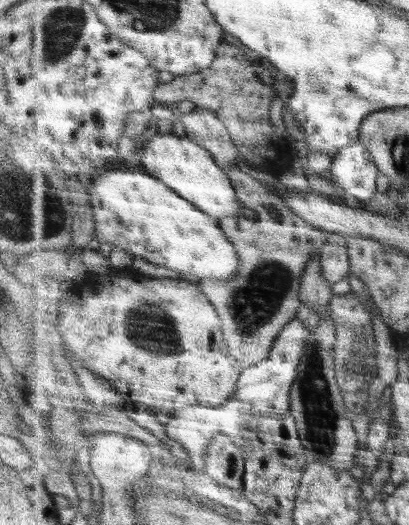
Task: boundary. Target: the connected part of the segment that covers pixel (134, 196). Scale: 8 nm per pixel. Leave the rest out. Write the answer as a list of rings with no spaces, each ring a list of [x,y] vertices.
[[[126,162],[97,175],[85,199],[93,199],[95,209],[96,238],[101,243],[111,243],[134,256],[144,257],[153,264],[177,273],[193,274],[201,279],[232,280],[243,267],[235,245],[221,228],[219,218],[205,213],[198,205],[181,197],[170,185],[146,170],[130,167]]]

